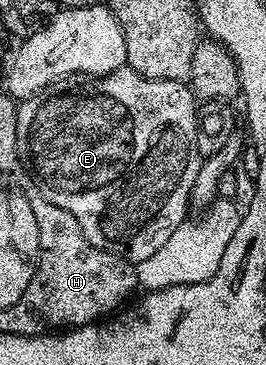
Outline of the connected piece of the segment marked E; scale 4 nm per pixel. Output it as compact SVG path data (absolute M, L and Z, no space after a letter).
M128 67L104 73L101 77L88 75L74 75L58 79L33 97L20 102L17 107L17 149L21 153L21 162L25 164L33 181L41 188L43 195L51 203L63 207L79 223L83 235L95 247L108 249L124 255L128 260L136 263L148 259L171 239L171 231L179 227L186 220L185 208L190 208L189 192L193 189L195 175L199 175L202 163L201 153L197 150L197 122L199 120L198 102L193 96L193 90L184 81L160 81L139 75L134 69Z

